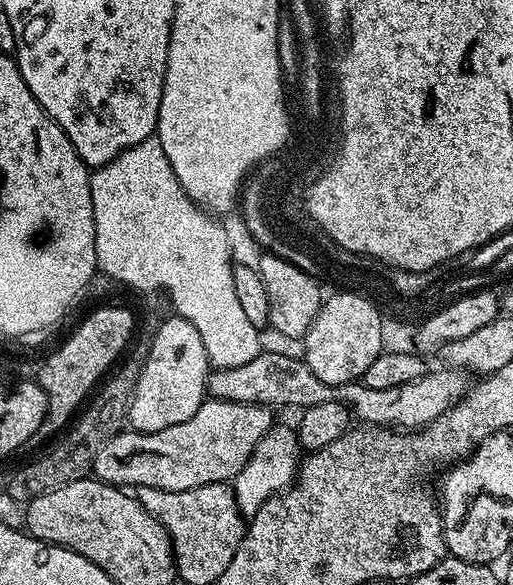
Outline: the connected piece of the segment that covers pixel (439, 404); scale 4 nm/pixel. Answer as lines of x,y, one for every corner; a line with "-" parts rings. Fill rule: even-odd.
260,351
247,365
229,368
217,368
207,376
207,394
214,399
230,400
236,403
260,404
271,409
279,409
288,406
300,406
303,409
312,405
324,405
325,403
342,403
351,416
359,424
371,427
389,427
399,431
417,431
419,427
426,427
436,417
440,417
457,403
468,390
467,376
457,369
441,369
442,371
427,370
421,378
400,385
396,389
368,389
365,383
355,381
344,385
328,385
308,369
308,365
301,358
278,355

